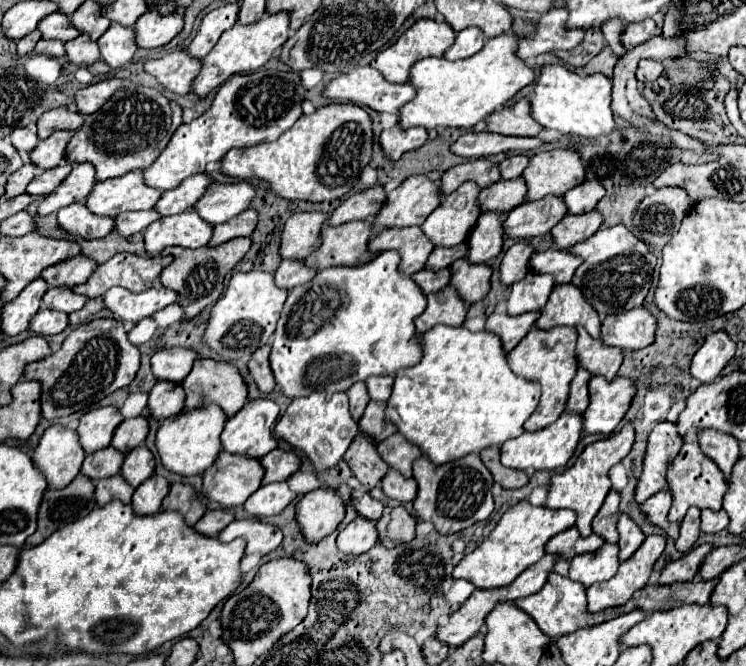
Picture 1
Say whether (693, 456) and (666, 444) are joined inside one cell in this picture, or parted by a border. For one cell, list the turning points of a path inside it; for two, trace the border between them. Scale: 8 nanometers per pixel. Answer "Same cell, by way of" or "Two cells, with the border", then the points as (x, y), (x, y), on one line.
Two cells, with the border (667, 489), (667, 465), (670, 465), (670, 462), (678, 455), (679, 449), (682, 447), (684, 437)

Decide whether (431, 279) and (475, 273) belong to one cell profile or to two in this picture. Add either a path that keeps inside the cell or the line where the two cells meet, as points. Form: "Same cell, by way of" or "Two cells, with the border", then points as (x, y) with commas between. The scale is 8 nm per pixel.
Two cells, with the border (449, 285), (451, 277), (453, 276), (453, 272), (451, 271), (450, 267)

